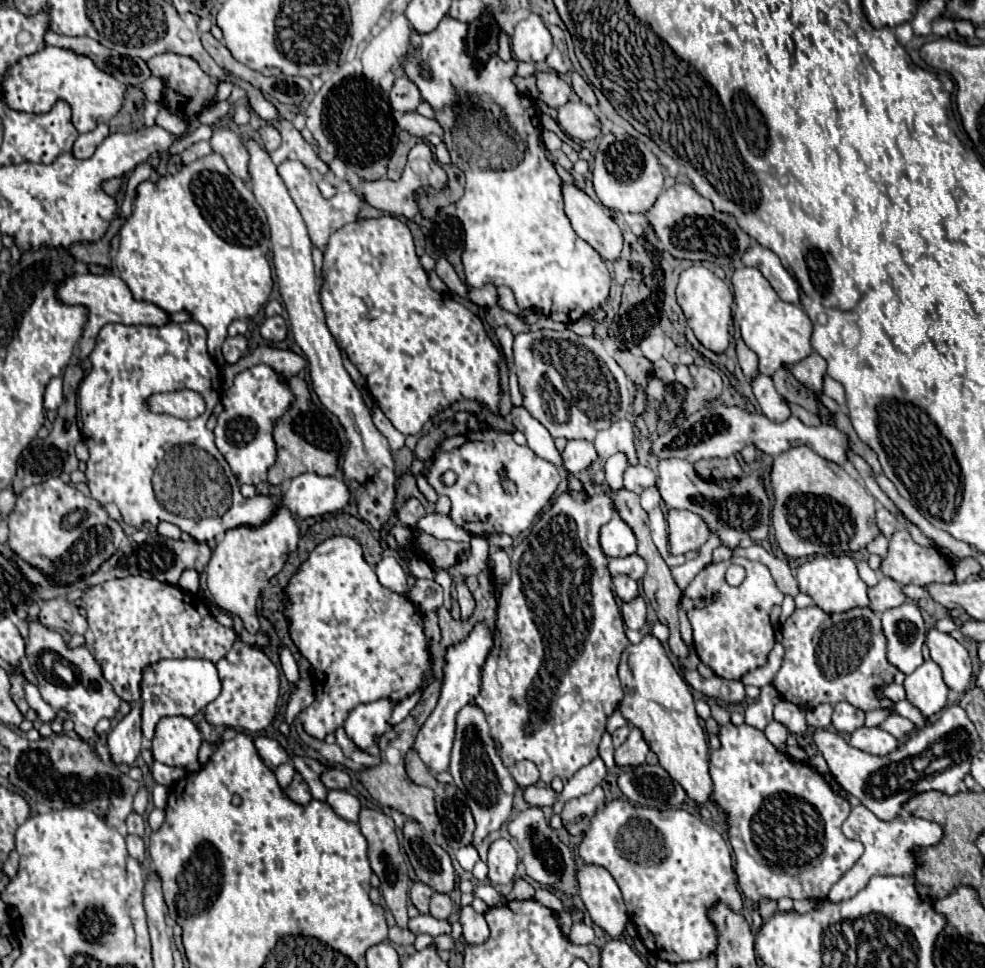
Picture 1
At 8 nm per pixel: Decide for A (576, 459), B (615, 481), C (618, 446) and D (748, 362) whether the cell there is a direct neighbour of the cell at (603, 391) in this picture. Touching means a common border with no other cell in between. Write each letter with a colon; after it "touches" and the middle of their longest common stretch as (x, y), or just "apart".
A: touches (580, 438)
B: apart
C: touches (603, 426)
D: apart

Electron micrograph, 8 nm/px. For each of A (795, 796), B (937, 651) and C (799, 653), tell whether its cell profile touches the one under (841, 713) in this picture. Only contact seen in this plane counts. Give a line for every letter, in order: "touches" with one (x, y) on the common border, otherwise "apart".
A: apart
B: apart
C: touches (850, 704)

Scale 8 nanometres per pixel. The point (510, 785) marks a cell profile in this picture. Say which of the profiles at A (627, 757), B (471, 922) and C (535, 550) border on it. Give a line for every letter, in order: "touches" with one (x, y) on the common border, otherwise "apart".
A: apart
B: apart
C: touches (491, 734)

